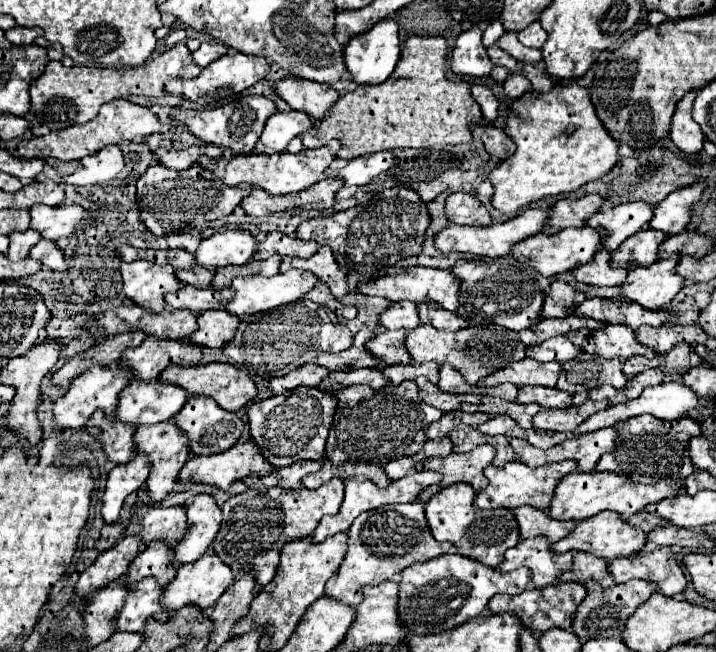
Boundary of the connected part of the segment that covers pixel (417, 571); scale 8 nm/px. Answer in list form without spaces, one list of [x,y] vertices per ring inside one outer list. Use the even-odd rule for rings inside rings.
[[[457,553],[431,559],[429,563],[417,563],[407,567],[399,577],[399,603],[397,613],[401,625],[409,635],[433,635],[455,629],[467,621],[475,621],[485,615],[487,603],[497,593],[519,595],[529,585],[529,571],[519,567],[511,573],[489,569],[475,559],[465,559]]]

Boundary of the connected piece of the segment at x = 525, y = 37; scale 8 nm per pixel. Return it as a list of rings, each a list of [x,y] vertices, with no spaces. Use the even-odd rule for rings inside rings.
[[[539,21],[527,25],[523,31],[519,31],[519,41],[527,47],[533,47],[533,49],[541,49],[545,39],[547,39],[547,35],[545,35],[543,27],[539,25]]]

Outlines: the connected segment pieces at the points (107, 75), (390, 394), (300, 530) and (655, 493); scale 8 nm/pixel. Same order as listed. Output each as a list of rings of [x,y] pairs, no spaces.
[[[177,43],[167,49],[163,55],[147,61],[141,67],[133,69],[97,69],[97,67],[65,67],[61,61],[49,61],[43,75],[31,83],[31,109],[39,123],[49,129],[65,129],[71,125],[91,121],[103,103],[121,99],[127,95],[145,95],[159,97],[163,87],[171,79],[195,79],[201,73],[201,67],[193,63],[191,51],[185,43]]]
[[[403,381],[401,385],[385,385],[383,389],[371,389],[365,385],[345,387],[333,393],[337,397],[337,409],[333,425],[329,427],[329,441],[325,457],[337,461],[337,451],[347,455],[349,461],[385,465],[395,457],[405,457],[421,451],[425,445],[425,429],[441,419],[441,411],[421,403],[415,381]]]
[[[331,479],[319,489],[285,491],[281,487],[271,487],[265,493],[247,489],[245,493],[229,497],[223,503],[223,521],[213,541],[213,551],[225,565],[231,567],[237,577],[251,571],[255,575],[257,587],[261,589],[275,577],[283,545],[295,539],[311,537],[323,515],[335,515],[339,511],[341,499],[341,479]]]
[[[569,473],[565,475],[551,499],[547,515],[557,521],[583,521],[587,517],[593,517],[601,511],[615,511],[621,517],[631,517],[633,513],[639,513],[645,509],[649,503],[657,503],[665,497],[671,497],[679,493],[683,487],[683,481],[671,481],[671,479],[661,479],[655,485],[635,485],[623,475],[613,475],[613,473]]]

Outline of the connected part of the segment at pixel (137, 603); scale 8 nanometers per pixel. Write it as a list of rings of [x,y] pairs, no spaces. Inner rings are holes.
[[[143,579],[141,583],[137,583],[137,587],[127,595],[125,605],[117,617],[117,631],[141,631],[141,627],[145,625],[147,619],[155,619],[155,621],[167,621],[169,615],[165,615],[165,611],[161,611],[159,605],[159,597],[161,597],[161,587],[157,587],[157,583],[153,583],[153,579]]]

